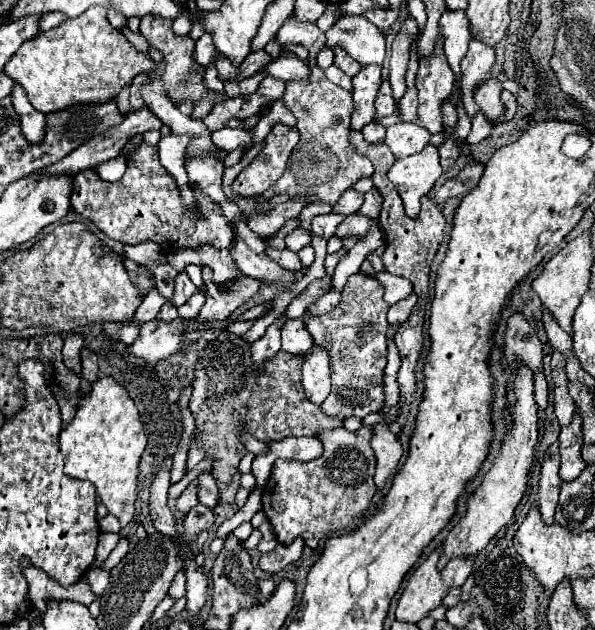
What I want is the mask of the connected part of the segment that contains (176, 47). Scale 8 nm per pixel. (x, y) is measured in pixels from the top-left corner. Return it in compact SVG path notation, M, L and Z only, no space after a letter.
M145 16L141 20L141 34L167 60L167 70L165 70L165 76L163 76L163 84L165 84L167 96L171 98L171 102L175 102L175 106L181 106L181 104L187 104L187 102L197 106L201 100L213 100L215 104L219 104L219 102L227 100L225 94L219 94L219 92L209 90L205 86L205 82L203 82L205 70L199 70L199 66L195 62L195 42L189 36L185 36L185 38L175 36L173 30L171 30L171 20L165 20L165 18L159 18L159 16Z

